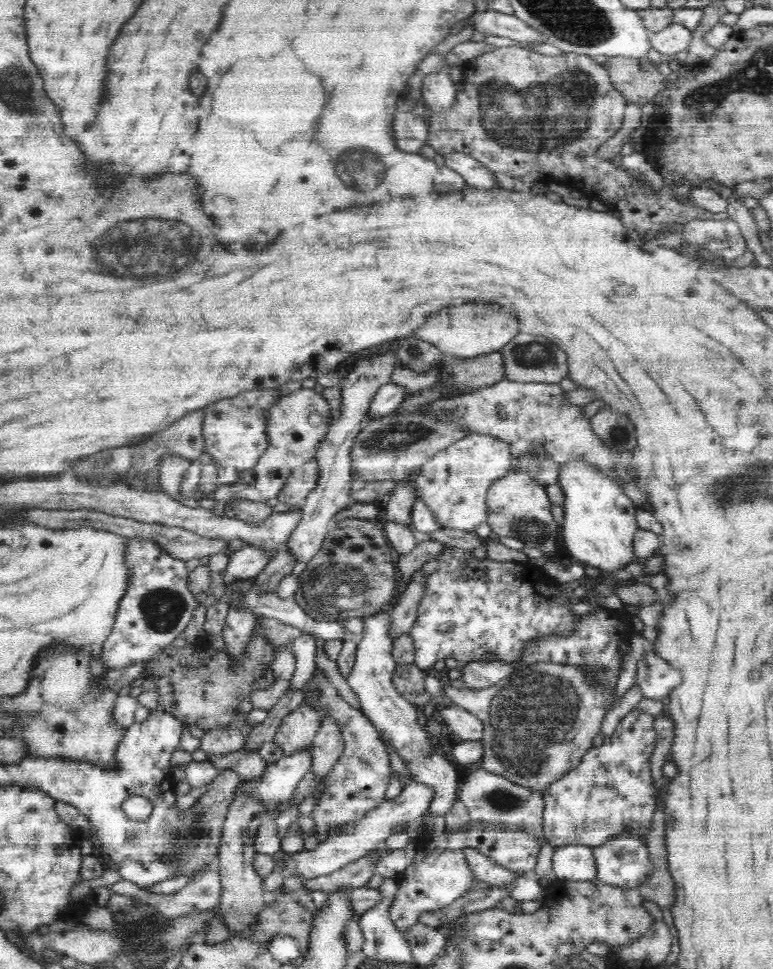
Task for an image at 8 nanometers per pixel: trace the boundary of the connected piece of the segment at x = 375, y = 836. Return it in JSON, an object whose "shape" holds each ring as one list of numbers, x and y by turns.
{"shape":[[409,780,400,795,394,799,386,800,380,808,370,812,364,820,352,824,344,834,322,842,312,851,304,850,296,856,288,855,287,859,282,858,285,874,300,874,300,876,306,878,325,875,358,860,358,858,362,858,368,850,382,843,394,825,398,823,406,825,428,811,432,800,434,800,434,792,436,792,436,789,432,785]]}

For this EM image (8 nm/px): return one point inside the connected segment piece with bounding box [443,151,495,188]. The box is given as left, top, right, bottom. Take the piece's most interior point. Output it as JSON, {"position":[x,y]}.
{"position":[474,175]}

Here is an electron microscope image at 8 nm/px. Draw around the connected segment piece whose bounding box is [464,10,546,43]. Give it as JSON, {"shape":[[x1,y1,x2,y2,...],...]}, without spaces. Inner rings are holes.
{"shape":[[478,11,464,21,464,28,472,28,475,38,482,39,489,36,509,38,516,42,542,41,534,31,522,24,514,16,506,16,494,11]]}

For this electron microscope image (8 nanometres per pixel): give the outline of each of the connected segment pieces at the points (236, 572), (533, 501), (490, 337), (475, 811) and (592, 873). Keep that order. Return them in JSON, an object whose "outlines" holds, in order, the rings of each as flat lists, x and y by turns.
{"outlines":[[[243,546,240,550,230,552,224,575,230,580,255,580,264,570,268,560,263,552]],[[510,467,508,474,494,480,486,494,488,517,486,524,500,538,518,538,526,547,535,547,542,551,544,558,556,552,558,524,553,518,552,501,547,488,541,486,525,471]],[[460,306,452,308,452,312,444,312,444,316,436,316,424,328,413,332,438,347,444,354,456,357,472,358,500,351,520,334,520,322,508,314,504,314,498,306]],[[479,765,474,766,471,774,461,781,459,803,467,810,476,826,524,832,542,826,543,791,514,783]],[[586,846,556,848,552,858,553,874,570,882,599,882,596,864,593,848]]]}

